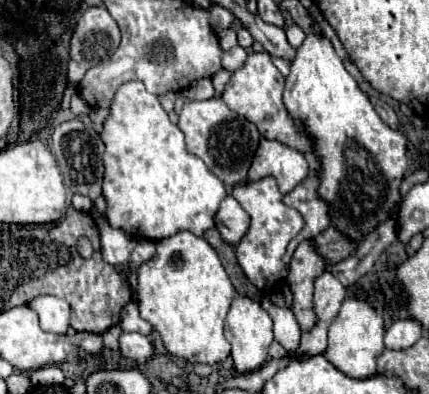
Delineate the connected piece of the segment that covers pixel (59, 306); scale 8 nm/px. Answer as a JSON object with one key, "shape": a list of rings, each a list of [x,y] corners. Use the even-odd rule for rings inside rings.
{"shape":[[[39,296],[29,304],[37,314],[41,328],[55,334],[67,334],[71,320],[71,306],[55,296]]]}

